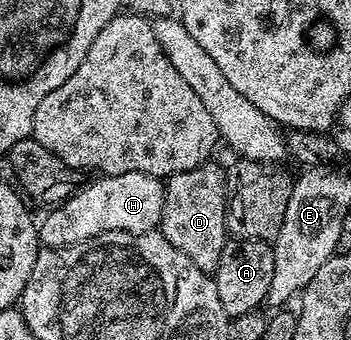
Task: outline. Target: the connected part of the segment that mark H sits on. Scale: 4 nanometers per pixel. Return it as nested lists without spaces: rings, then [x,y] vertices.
[[[127,172],[126,174],[111,174],[108,176],[101,176],[96,179],[98,182],[93,182],[82,185],[78,189],[77,193],[73,194],[66,202],[61,203],[60,206],[54,206],[48,211],[49,214],[45,219],[40,219],[39,222],[39,242],[42,247],[47,246],[74,246],[80,242],[86,242],[91,240],[95,236],[100,234],[106,234],[114,230],[115,232],[127,232],[128,234],[148,234],[156,231],[161,225],[161,217],[163,216],[163,204],[165,203],[165,182],[162,179],[151,176],[150,174],[144,174],[143,172]]]

